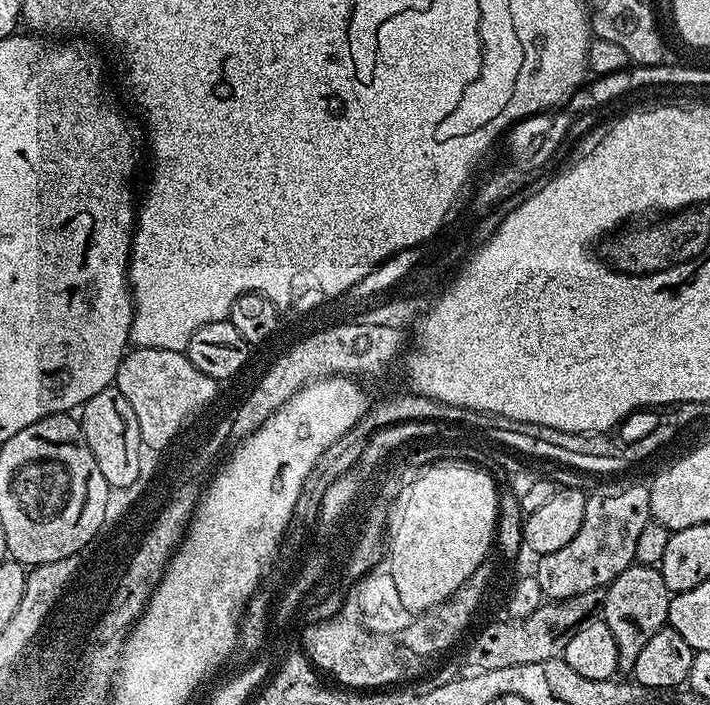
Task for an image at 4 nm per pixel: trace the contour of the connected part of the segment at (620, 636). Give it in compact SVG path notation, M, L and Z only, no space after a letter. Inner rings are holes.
M637 564L628 567L618 578L612 580L605 591L601 617L614 635L614 642L618 648L617 671L628 676L631 675L634 664L638 662L643 647L658 629L665 627L672 594L657 567Z

